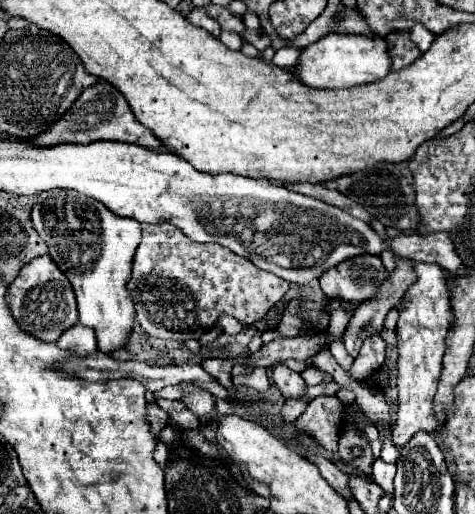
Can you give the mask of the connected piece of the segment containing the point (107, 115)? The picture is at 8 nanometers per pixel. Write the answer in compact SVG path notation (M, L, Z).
M99 79L93 87L87 87L81 97L73 103L73 107L57 121L47 133L41 133L39 137L33 139L37 145L57 145L57 143L93 143L93 141L123 141L123 143L133 143L141 145L147 149L159 149L161 141L147 129L143 127L135 115L131 113L125 97L107 81Z

